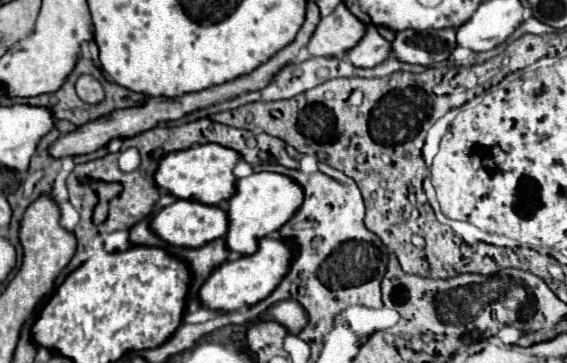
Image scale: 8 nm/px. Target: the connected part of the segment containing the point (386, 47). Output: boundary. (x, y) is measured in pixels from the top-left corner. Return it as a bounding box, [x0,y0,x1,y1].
[344,25,390,67]

